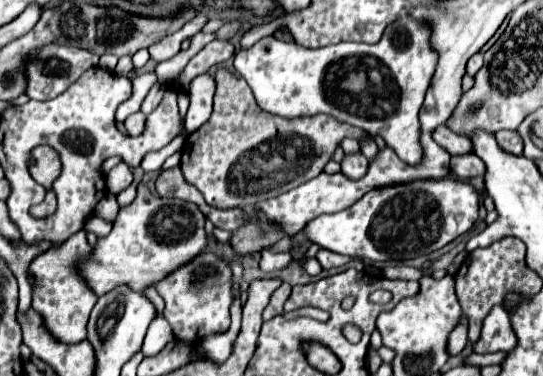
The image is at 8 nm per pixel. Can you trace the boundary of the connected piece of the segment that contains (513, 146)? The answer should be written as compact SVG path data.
M498 131L496 139L504 151L512 155L522 155L522 137L516 131Z

